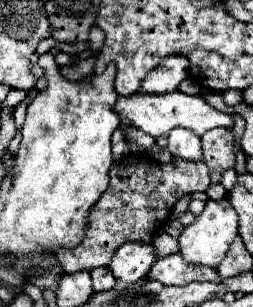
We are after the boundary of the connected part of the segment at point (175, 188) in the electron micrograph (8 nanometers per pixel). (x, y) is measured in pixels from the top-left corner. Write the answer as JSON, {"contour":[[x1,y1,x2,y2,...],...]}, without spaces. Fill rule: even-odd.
{"contour":[[129,155,123,161,117,161,109,173,109,189,101,199,89,209,87,231,79,245,71,249,57,249,55,257,65,273,87,271,93,267,105,267,113,259,115,249,129,241,151,243,155,231,167,221,173,205,191,191,207,191,209,187,209,169,203,161,191,163,175,159,173,165,161,165,155,159,141,159],[95,249,95,251,93,251]]}

